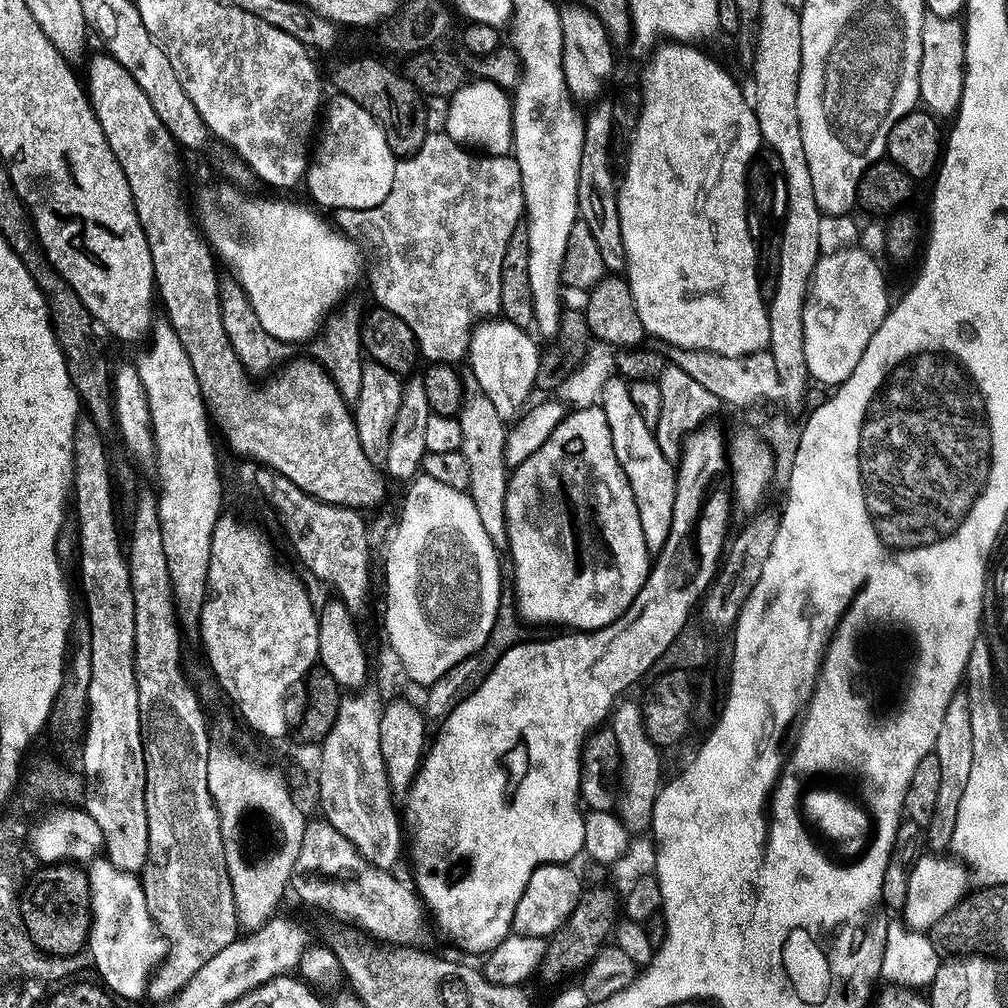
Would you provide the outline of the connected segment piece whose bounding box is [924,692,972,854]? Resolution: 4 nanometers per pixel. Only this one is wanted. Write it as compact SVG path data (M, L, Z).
M955 693L947 704L938 736L935 738L933 755L938 758L938 766L941 767L941 784L937 795L937 805L934 806L934 815L924 826L924 844L931 853L942 854L950 847L958 805L972 767L970 714L965 693Z

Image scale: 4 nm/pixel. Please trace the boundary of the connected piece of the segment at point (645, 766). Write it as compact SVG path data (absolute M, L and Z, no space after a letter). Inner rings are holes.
M627 700L617 703L610 716L610 727L614 732L620 755L618 780L620 784L624 783L624 793L621 791L618 796L618 815L629 833L647 833L652 827L652 811L656 805L656 796L662 787L662 779L660 780L662 752L646 734L643 707L637 701L635 704L634 701Z

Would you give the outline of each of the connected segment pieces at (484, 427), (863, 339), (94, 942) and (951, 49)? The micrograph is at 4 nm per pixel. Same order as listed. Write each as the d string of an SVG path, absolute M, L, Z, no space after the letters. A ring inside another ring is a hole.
M471 374L463 377L463 387L464 398L458 413L462 426L462 446L459 455L464 456L464 464L468 467L466 491L478 510L478 518L482 518L486 534L490 534L490 542L494 542L498 550L504 550L508 546L506 492L510 475L510 469L504 461L504 447L507 446L509 429L498 414L498 410L494 410L490 398L486 398L482 386L478 386L478 382Z
M860 246L840 249L834 253L821 255L812 271L812 281L808 284L808 293L802 310L802 350L806 354L806 366L809 377L820 384L835 386L841 384L858 366L862 350L874 336L874 330L882 326L890 307L888 288L884 285L884 272L876 265L876 260Z
M108 858L92 860L87 874L88 889L92 895L92 930L88 933L86 947L94 950L94 972L101 976L99 979L109 993L136 1000L140 992L149 991L149 980L164 959L165 940L157 933L150 910L147 909L143 886L135 875L120 871ZM112 968L118 975L136 980L137 989L119 984L112 977Z
M929 15L922 26L922 62L918 74L920 104L937 118L955 117L964 89L964 25L959 19Z

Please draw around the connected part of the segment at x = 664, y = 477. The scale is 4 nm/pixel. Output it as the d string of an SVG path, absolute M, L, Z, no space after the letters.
M613 378L602 387L601 400L598 405L606 414L606 426L610 426L610 438L614 442L614 454L618 454L618 462L630 482L630 490L634 494L634 502L638 506L638 518L642 521L642 538L646 538L649 553L659 553L668 538L670 522L674 514L674 494L676 493L677 469L673 463L663 457L658 442L653 436L653 429L646 426L634 402L628 393L628 384L623 379Z

